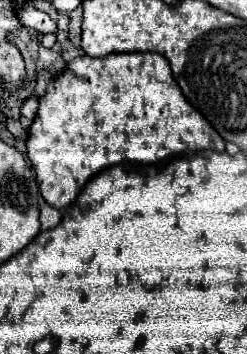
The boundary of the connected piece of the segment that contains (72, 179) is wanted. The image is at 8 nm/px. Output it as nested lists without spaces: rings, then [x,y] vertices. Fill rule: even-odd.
[[[132,52],[132,54],[110,54],[106,58],[78,56],[64,72],[60,72],[40,98],[38,116],[28,130],[28,158],[36,172],[36,182],[44,200],[64,210],[82,192],[84,184],[100,170],[120,162],[142,162],[158,164],[176,154],[202,152],[202,150],[224,150],[224,140],[210,128],[210,122],[182,96],[170,64],[162,54],[156,52]]]

